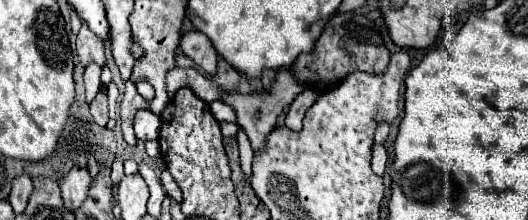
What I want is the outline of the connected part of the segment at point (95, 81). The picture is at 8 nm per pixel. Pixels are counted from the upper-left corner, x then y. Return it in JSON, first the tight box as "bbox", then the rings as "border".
{"bbox":[84,64,102,104],"border":[[[96,64],[86,68],[86,72],[84,72],[84,84],[86,84],[86,102],[90,104],[96,98],[96,94],[100,92],[100,88],[102,88],[100,68]]]}

